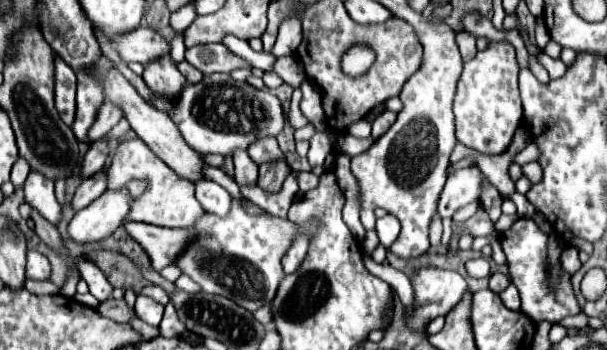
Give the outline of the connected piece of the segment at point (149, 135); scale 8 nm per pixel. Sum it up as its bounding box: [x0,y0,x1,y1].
[105,73,205,181]

